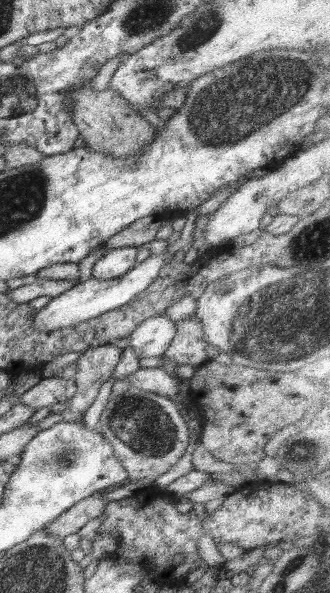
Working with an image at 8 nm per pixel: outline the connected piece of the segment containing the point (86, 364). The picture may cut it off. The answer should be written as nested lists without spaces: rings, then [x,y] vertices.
[[[112,344],[86,350],[75,363],[77,373],[73,379],[76,383],[76,394],[69,400],[64,411],[42,419],[38,423],[39,431],[61,422],[82,424],[84,414],[97,398],[101,386],[113,377],[116,365],[121,363],[122,353],[123,349]]]

